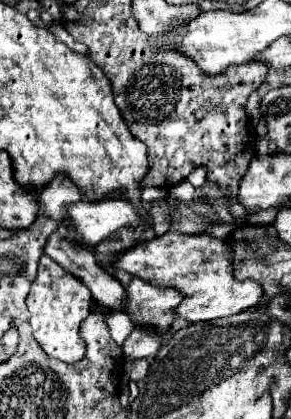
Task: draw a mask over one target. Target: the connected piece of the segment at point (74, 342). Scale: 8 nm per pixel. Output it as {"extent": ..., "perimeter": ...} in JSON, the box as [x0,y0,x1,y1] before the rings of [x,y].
{"extent":[27,254,93,362],"perimeter":[[[47,254],[41,256],[37,278],[33,280],[31,292],[27,296],[27,308],[31,314],[33,338],[51,358],[63,362],[79,362],[85,356],[85,340],[79,336],[79,326],[89,314],[91,300],[93,296],[89,288],[77,276],[61,268]]]}

